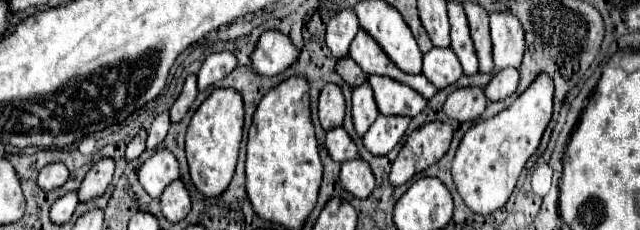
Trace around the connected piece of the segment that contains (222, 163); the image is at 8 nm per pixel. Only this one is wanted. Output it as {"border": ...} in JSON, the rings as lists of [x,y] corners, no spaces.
{"border":[[[213,89],[209,97],[193,113],[185,137],[185,153],[189,163],[189,175],[199,193],[221,195],[235,173],[239,145],[243,137],[243,103],[241,95],[233,89]]]}

